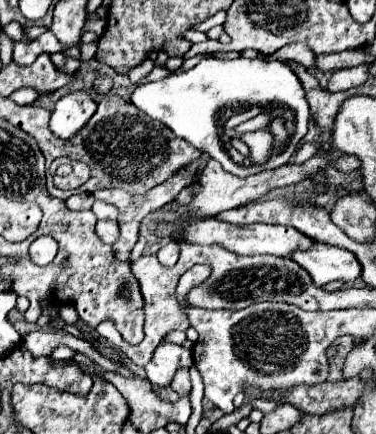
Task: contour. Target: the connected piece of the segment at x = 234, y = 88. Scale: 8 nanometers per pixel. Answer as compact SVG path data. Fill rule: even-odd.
M202 57L202 61L188 71L170 73L168 77L154 83L140 83L134 89L130 101L148 117L164 123L178 137L186 139L198 151L208 153L224 167L225 171L238 177L248 177L266 169L286 165L294 155L294 151L298 149L300 139L306 135L310 121L310 109L304 97L304 87L294 75L294 71L282 61L262 61L262 59L244 59L244 57L238 59ZM268 103L282 103L294 111L294 133L290 135L290 141L284 147L284 151L280 155L272 155L262 165L254 165L246 159L246 155L238 153L230 143L229 156L224 143L228 139L224 137L226 119L236 111L244 111L252 105L266 107Z

